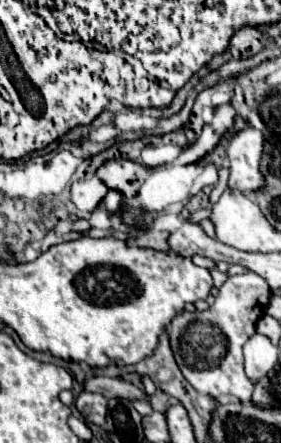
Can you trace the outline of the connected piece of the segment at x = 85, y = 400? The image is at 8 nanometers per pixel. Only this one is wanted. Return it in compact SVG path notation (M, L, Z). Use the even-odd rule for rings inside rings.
M82 391L76 399L76 407L78 411L84 415L86 421L102 425L106 419L106 409L108 409L108 399L104 395L98 393L90 393L90 391Z

